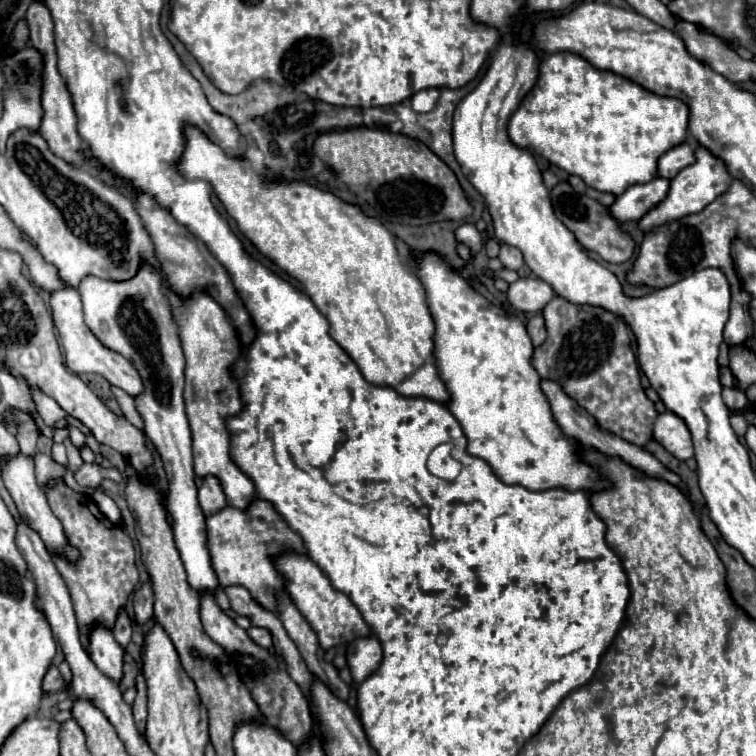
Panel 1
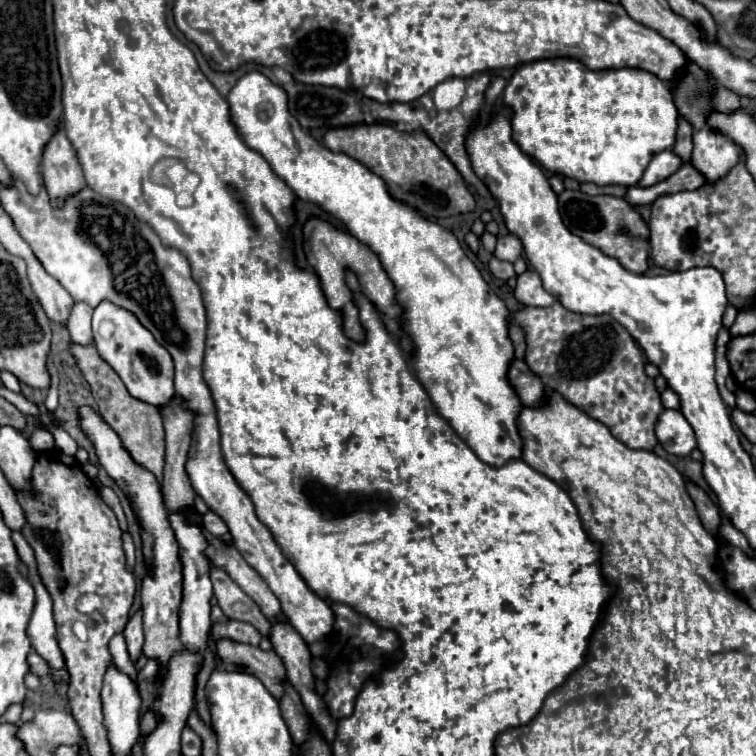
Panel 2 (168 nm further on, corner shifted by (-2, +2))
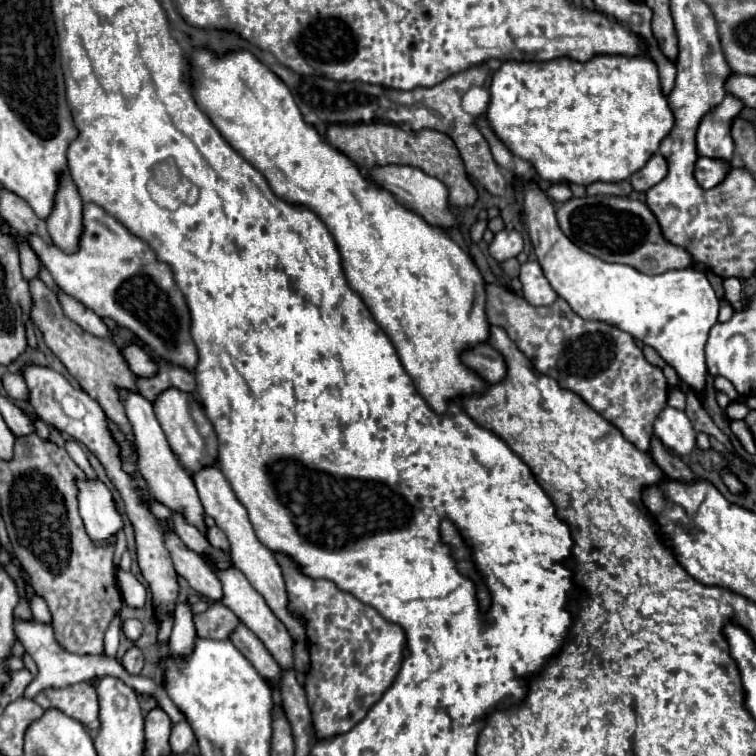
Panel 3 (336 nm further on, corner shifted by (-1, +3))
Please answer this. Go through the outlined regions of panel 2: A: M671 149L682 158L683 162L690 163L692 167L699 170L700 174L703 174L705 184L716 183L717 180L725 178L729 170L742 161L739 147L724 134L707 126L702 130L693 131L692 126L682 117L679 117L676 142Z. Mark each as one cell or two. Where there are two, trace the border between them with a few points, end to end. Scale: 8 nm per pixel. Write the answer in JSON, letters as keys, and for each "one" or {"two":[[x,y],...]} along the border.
{"A":{"two":[[693,131],[692,147],[689,162]]}}

